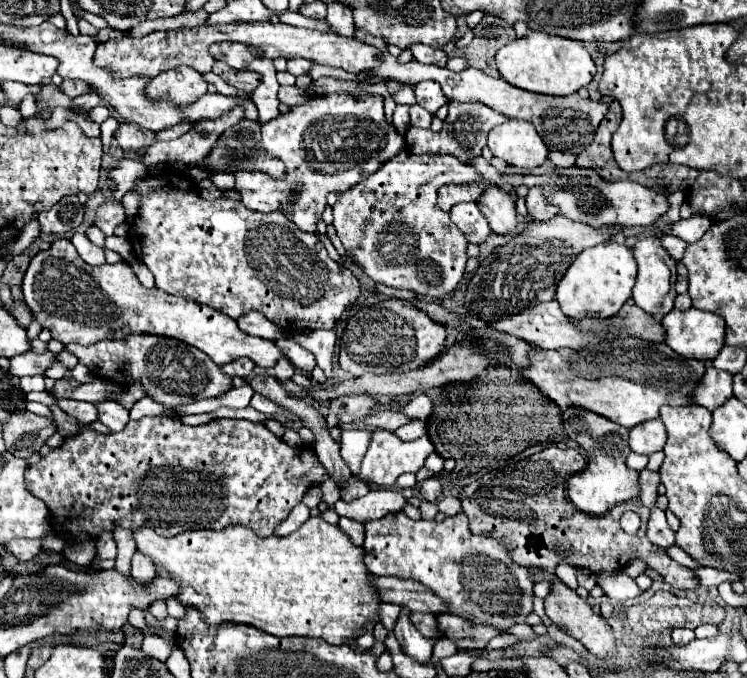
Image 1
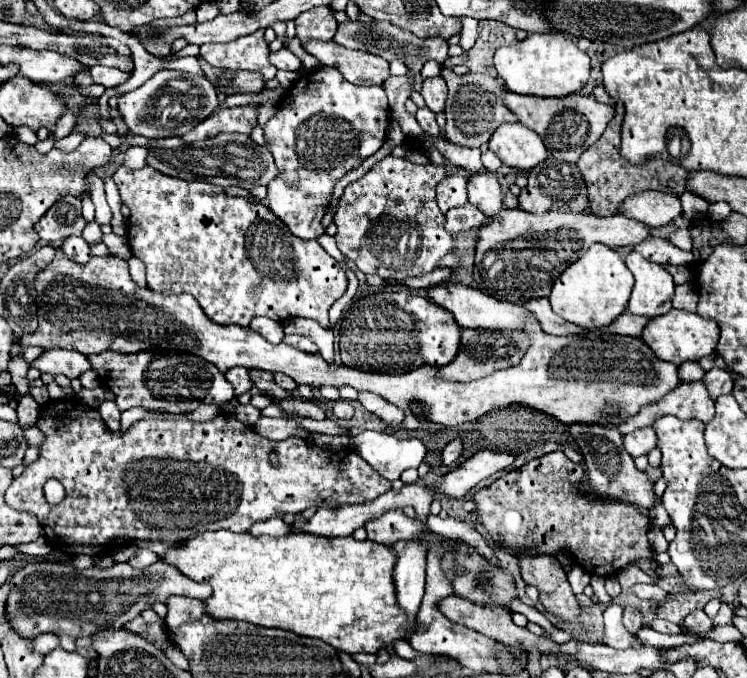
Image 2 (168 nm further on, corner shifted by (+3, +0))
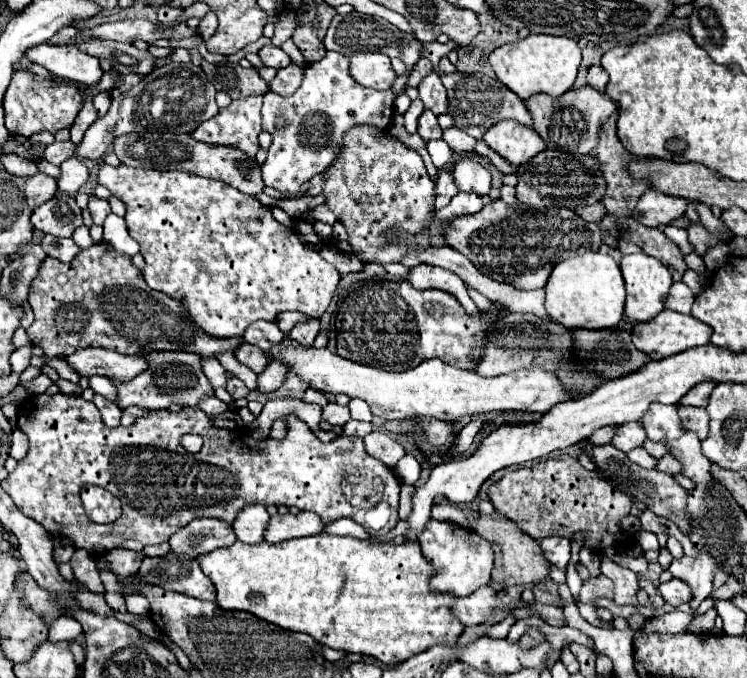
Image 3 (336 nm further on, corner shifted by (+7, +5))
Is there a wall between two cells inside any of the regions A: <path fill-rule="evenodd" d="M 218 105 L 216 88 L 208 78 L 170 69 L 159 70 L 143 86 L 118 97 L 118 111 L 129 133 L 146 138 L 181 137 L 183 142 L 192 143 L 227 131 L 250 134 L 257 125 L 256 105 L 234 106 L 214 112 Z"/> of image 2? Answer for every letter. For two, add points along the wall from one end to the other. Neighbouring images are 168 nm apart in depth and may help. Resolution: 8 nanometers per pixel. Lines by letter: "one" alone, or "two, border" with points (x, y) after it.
A: two, border (214, 112), (197, 123), (180, 136)

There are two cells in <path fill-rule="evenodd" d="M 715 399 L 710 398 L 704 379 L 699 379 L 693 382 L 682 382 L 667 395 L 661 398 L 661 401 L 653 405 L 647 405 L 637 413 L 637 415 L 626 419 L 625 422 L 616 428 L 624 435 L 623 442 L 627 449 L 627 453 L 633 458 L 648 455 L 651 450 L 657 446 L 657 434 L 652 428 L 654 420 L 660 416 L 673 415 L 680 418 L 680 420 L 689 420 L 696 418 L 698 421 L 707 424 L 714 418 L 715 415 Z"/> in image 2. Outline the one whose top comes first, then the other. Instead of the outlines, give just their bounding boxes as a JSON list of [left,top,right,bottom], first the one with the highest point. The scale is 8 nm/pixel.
[[616,379,715,435],[624,426,657,458]]

